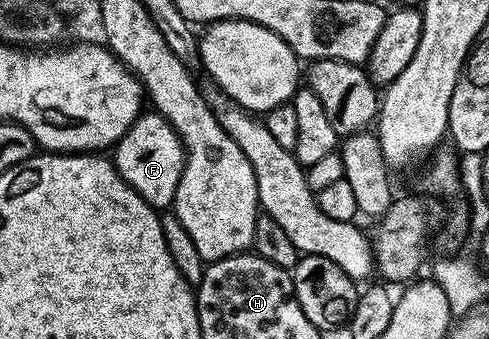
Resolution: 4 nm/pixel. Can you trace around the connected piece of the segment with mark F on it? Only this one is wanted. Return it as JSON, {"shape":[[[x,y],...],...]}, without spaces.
{"shape":[[[143,113],[114,144],[112,162],[120,178],[145,203],[155,209],[166,209],[173,204],[174,194],[180,185],[180,177],[186,164],[186,151],[182,148],[180,137],[174,132],[174,126],[163,115]]]}

